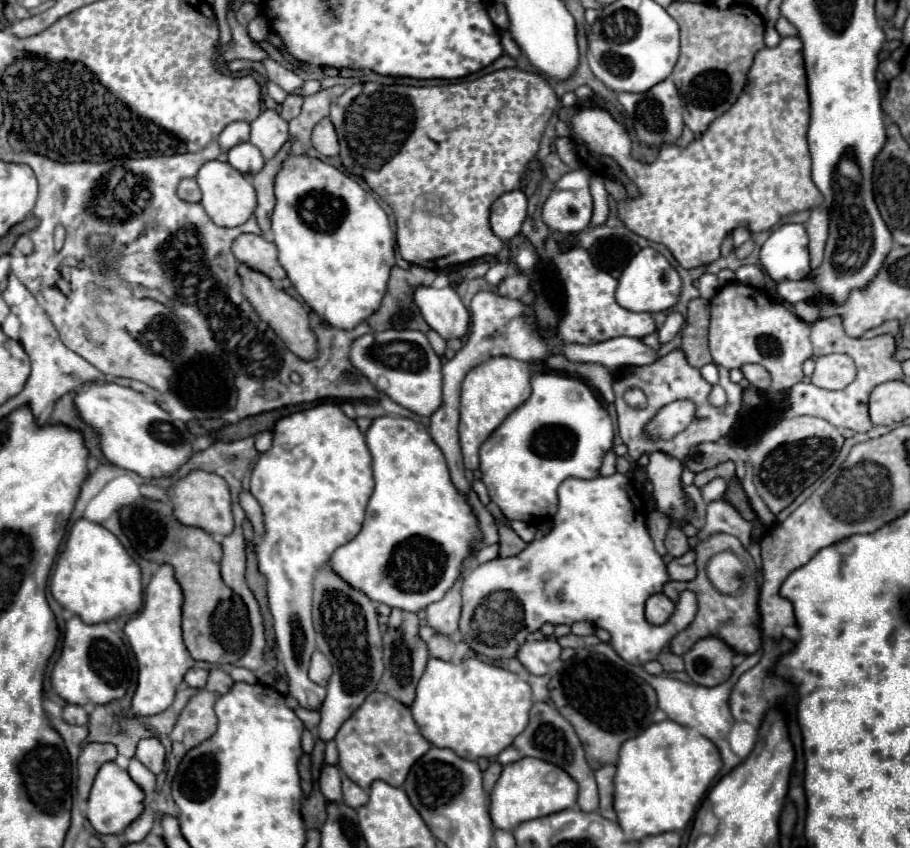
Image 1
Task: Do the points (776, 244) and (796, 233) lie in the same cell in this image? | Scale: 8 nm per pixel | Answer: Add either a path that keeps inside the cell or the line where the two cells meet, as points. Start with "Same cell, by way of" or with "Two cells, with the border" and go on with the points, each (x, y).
Same cell, by way of (786, 240)

